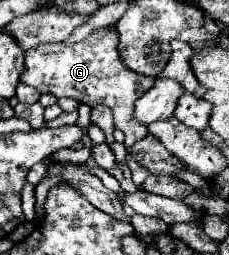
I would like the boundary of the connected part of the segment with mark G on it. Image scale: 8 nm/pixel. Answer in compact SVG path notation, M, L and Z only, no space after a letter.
M115 25L101 27L93 31L79 43L45 43L25 51L25 71L21 75L21 83L35 87L41 93L53 93L55 97L71 97L85 105L107 105L113 111L115 127L125 133L125 149L127 149L127 165L133 173L133 183L141 189L141 183L149 175L139 161L133 157L133 145L147 137L147 127L137 125L133 121L133 103L153 87L155 79L147 75L139 75L123 65L117 53L117 29Z

